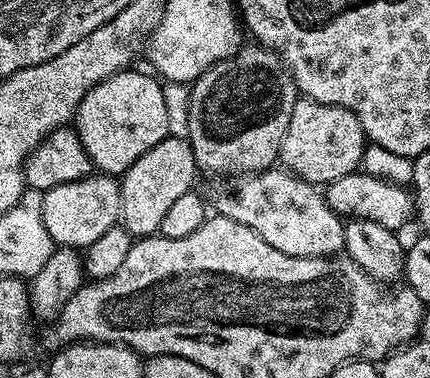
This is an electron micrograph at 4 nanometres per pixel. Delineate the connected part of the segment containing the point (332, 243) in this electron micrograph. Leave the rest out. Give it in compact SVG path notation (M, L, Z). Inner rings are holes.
M280 166L245 175L240 182L236 189L217 194L215 211L219 215L250 226L258 238L270 242L282 254L318 258L344 252L345 221L328 205L325 193L317 185L307 184Z

